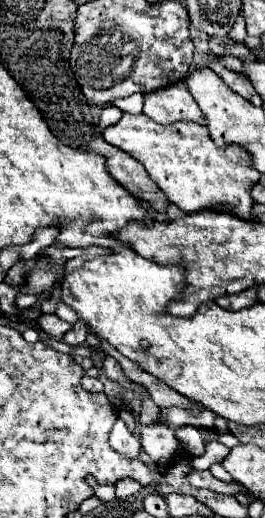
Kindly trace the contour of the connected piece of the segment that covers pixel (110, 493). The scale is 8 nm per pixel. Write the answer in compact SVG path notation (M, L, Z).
M92 476L87 478L88 484L94 488L94 495L98 496L102 501L109 502L115 498L115 487L114 485L100 486L96 479Z

